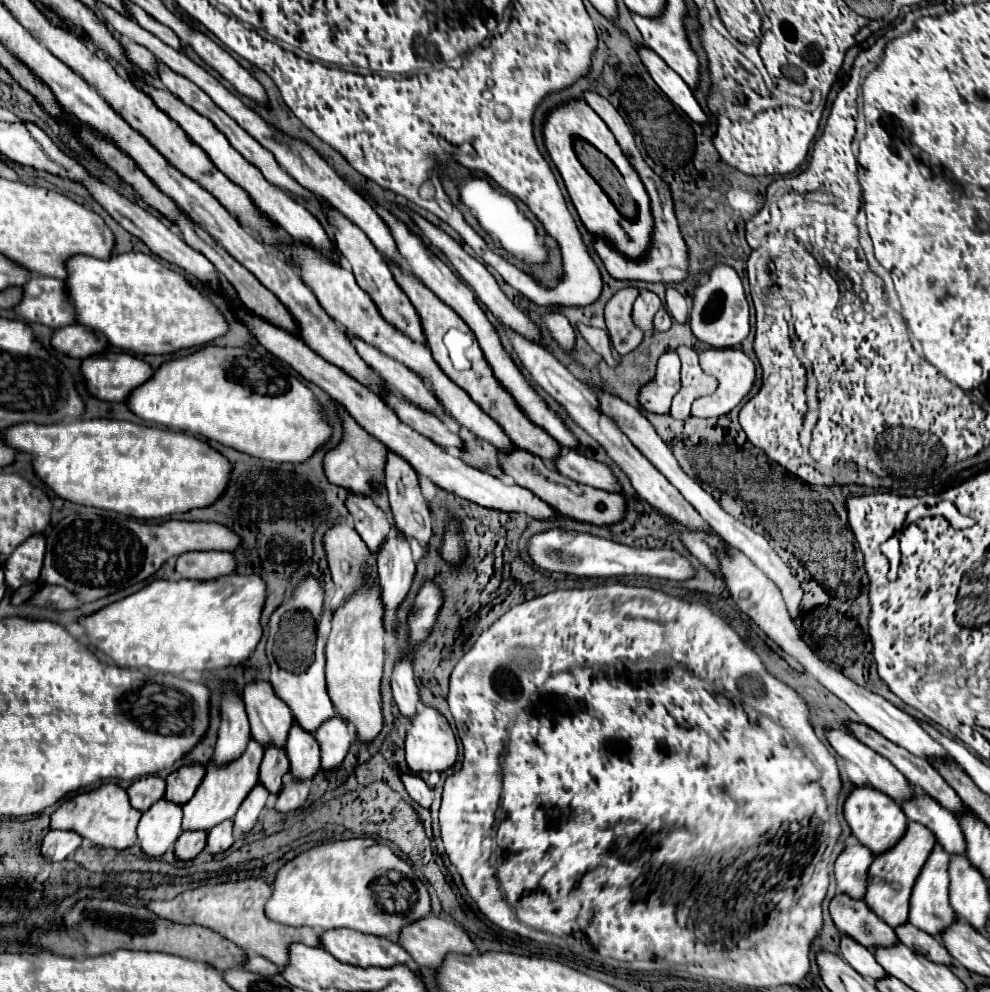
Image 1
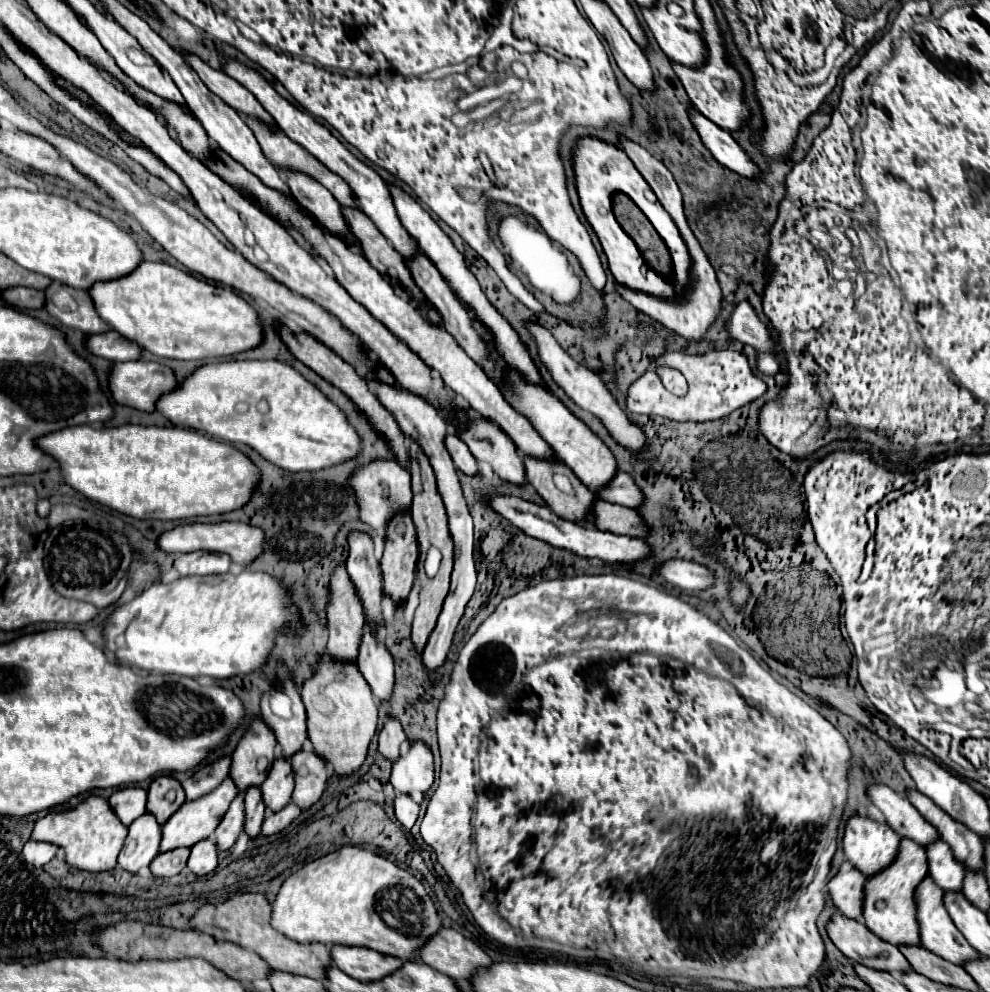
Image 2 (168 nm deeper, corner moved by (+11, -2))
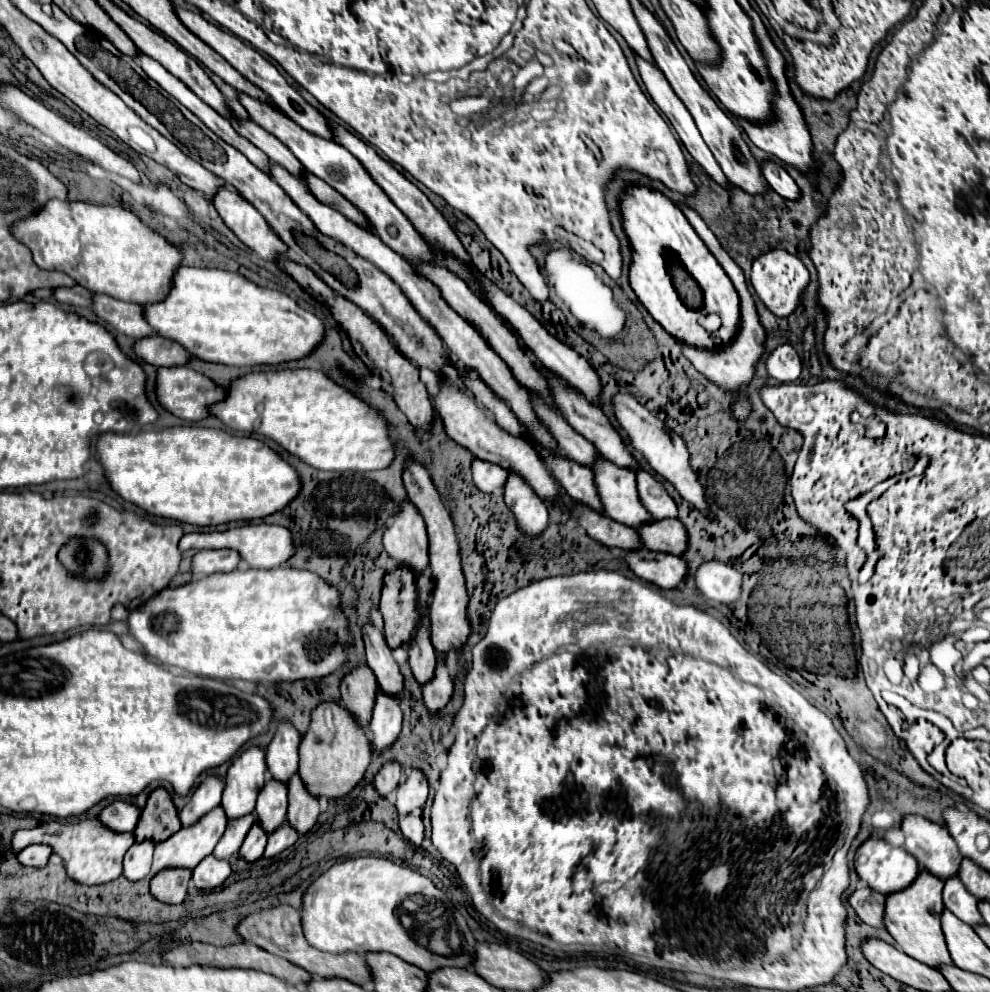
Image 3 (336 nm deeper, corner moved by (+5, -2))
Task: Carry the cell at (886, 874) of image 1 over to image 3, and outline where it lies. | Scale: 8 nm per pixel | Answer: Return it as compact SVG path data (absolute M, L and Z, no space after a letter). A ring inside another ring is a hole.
M920 874L916 880L900 892L892 892L886 896L886 910L884 910L884 926L888 934L896 940L896 946L906 952L908 956L936 968L940 964L952 964L944 934L940 928L940 912L942 912L942 882L940 878L932 878L932 874Z

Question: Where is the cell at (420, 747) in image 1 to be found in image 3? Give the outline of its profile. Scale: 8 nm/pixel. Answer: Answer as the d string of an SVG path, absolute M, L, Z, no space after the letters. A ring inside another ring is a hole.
M410 770L408 780L400 784L400 790L394 794L396 808L400 814L408 814L414 808L424 806L428 798L428 778L424 778L422 770Z

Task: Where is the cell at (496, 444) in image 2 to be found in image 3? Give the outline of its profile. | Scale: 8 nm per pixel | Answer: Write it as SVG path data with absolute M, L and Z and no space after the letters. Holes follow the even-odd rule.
M508 474L504 484L504 500L516 514L516 522L526 534L536 536L548 526L548 506L544 506L544 500L518 474Z

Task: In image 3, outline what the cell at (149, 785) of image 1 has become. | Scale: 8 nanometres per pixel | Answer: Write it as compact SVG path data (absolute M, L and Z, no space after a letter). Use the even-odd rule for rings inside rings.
M114 800L112 804L108 804L102 812L100 812L100 820L116 832L134 832L134 828L140 822L140 814L142 810L126 800Z

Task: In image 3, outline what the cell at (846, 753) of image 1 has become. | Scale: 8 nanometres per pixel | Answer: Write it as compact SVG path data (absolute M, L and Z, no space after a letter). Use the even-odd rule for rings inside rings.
M904 816L902 818L902 824L900 824L904 836L906 836L906 842L904 842L904 848L918 860L918 866L920 868L928 868L934 876L938 878L948 878L948 876L954 876L960 868L960 850L956 850L956 840L952 838L952 834L948 834L946 826L938 824L938 822L932 822L924 816Z

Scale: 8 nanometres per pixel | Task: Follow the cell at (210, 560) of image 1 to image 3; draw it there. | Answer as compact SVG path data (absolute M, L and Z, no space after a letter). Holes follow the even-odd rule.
M200 550L192 558L192 572L196 578L216 572L232 572L238 568L240 556L234 550Z

